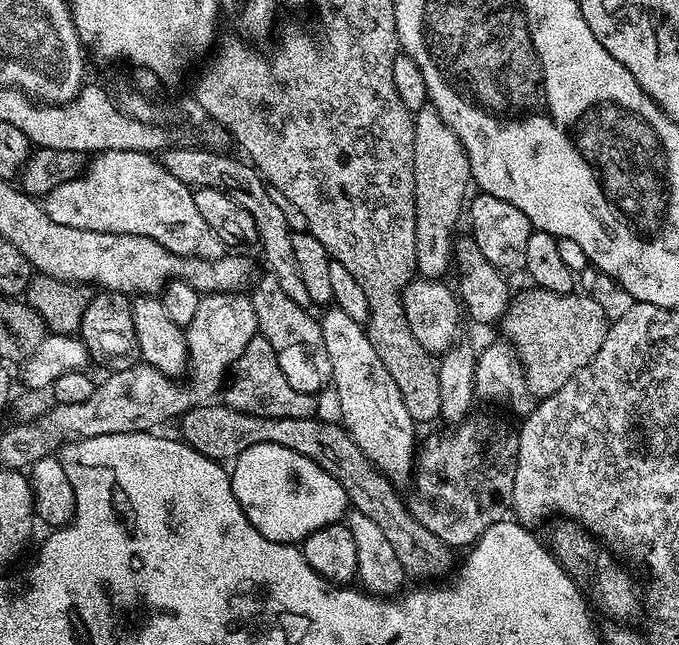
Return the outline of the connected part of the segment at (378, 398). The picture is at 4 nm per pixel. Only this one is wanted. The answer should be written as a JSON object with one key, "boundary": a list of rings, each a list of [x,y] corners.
{"boundary":[[[335,306],[325,309],[323,318],[319,319],[319,326],[322,337],[324,338],[324,346],[328,351],[328,358],[332,368],[331,383],[336,388],[336,396],[338,398],[338,406],[340,408],[341,425],[347,429],[354,442],[357,442],[358,448],[362,450],[372,464],[384,476],[393,482],[407,481],[414,472],[416,464],[416,447],[418,444],[418,436],[416,440],[417,423],[410,417],[410,412],[406,409],[405,402],[402,401],[401,390],[398,388],[397,382],[394,381],[382,358],[378,357],[373,343],[368,338],[365,327],[347,316],[344,310]]]}

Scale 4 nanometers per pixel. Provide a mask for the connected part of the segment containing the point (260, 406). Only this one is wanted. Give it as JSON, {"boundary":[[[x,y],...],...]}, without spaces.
{"boundary":[[[257,334],[242,350],[242,354],[231,369],[230,375],[236,384],[226,384],[222,392],[223,403],[234,410],[242,410],[246,414],[254,414],[262,418],[313,418],[317,415],[317,397],[310,393],[294,390],[279,366],[277,350],[263,334]]]}

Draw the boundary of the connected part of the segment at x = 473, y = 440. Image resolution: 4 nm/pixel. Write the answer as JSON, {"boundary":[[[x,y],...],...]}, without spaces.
{"boundary":[[[478,412],[465,416],[451,429],[449,436],[428,436],[425,440],[423,437],[418,448],[418,471],[410,480],[412,493],[406,496],[413,518],[420,520],[426,530],[432,531],[453,550],[464,550],[475,544],[483,532],[512,512],[514,474],[518,470],[519,431],[515,427],[511,428],[500,416]]]}

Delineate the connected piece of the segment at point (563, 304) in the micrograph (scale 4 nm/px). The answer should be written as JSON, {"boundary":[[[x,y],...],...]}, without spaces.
{"boundary":[[[528,286],[525,292],[520,292],[508,301],[508,308],[504,316],[498,321],[498,328],[504,331],[503,339],[511,345],[524,368],[525,382],[533,397],[543,398],[552,396],[582,366],[586,366],[598,354],[602,342],[608,333],[609,319],[603,313],[602,307],[591,294],[576,296],[575,291],[566,294],[554,294],[545,288]]]}

